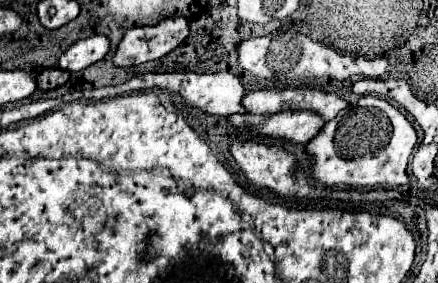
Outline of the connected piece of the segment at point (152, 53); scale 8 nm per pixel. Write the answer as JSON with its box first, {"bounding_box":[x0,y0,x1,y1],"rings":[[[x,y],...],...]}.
{"bounding_box":[113,16,189,66],"rings":[[[181,16],[165,18],[155,26],[129,28],[113,56],[115,66],[137,66],[147,60],[159,60],[177,48],[189,34],[189,24]]]}

